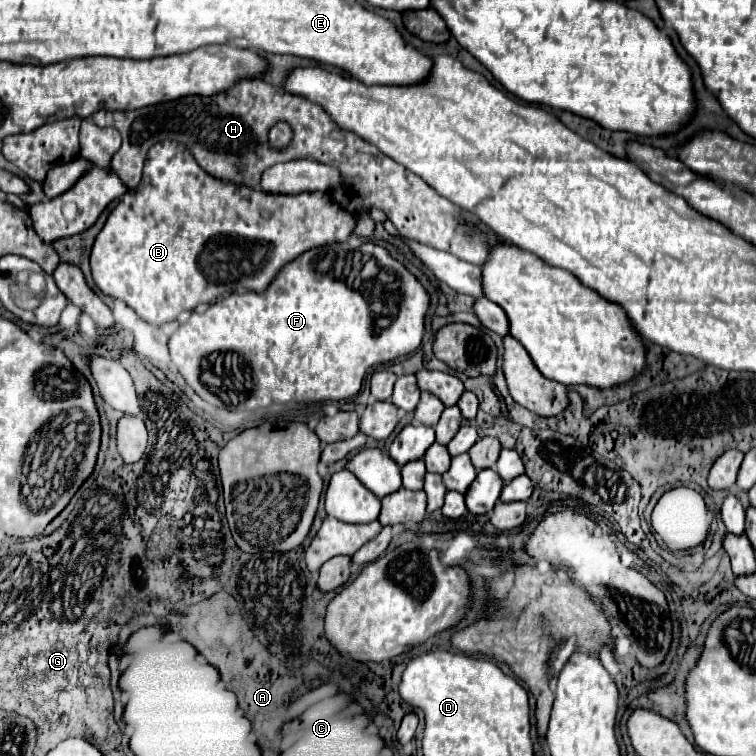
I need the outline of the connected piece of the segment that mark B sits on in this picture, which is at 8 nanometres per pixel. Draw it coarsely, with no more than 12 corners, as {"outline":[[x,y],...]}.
{"outline":[[164,140],[96,236],[162,326],[346,240],[324,192],[228,184]]}

